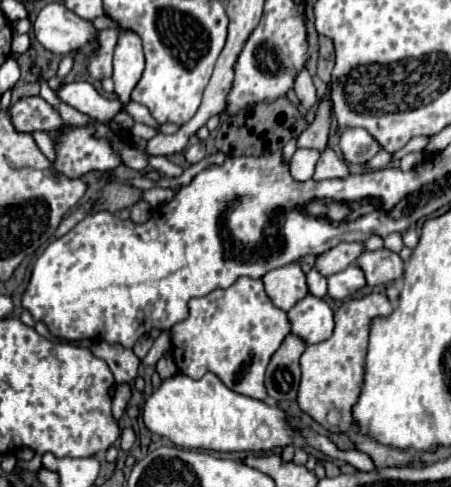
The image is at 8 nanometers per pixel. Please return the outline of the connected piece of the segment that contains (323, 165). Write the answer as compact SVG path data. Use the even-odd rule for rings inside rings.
M325 149L321 153L321 159L315 167L315 175L313 179L321 181L321 179L345 179L349 175L349 167L347 163L335 155L333 149Z

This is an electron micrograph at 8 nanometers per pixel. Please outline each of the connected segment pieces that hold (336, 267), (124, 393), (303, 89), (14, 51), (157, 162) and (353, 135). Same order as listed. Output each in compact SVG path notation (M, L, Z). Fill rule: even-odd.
M339 243L339 245L331 247L329 251L317 255L315 269L317 269L323 277L329 277L329 275L333 275L333 273L339 273L339 271L345 269L347 265L351 265L361 253L363 253L361 243Z
M127 383L117 385L117 393L115 393L115 399L113 399L113 413L115 413L115 419L119 420L125 413L125 405L127 405L131 397L130 386Z
M301 69L299 75L295 77L293 91L297 93L297 97L299 97L299 101L301 101L301 105L303 105L305 109L311 109L311 107L317 105L317 101L319 101L317 93L315 93L313 79L311 79L311 75L309 75L307 69Z
M27 33L25 35L15 35L15 37L12 37L11 55L25 55L29 51L29 45L31 45L31 41L29 41Z
M153 157L151 167L160 174L169 178L178 178L183 173L181 167L175 165L166 157Z
M349 127L349 129L343 129L343 135L341 135L341 151L343 151L345 161L367 163L369 159L377 155L379 145L377 145L377 139L371 137L369 131Z

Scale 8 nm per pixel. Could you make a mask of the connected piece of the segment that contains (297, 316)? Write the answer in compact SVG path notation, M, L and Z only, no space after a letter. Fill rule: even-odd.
M307 295L297 301L289 311L287 319L291 323L291 333L303 339L305 345L321 343L333 333L333 311L325 299Z

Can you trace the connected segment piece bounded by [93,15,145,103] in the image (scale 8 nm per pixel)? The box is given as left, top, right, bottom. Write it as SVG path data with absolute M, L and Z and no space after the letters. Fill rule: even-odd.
M99 17L97 21L93 21L95 27L105 29L105 27L117 27L121 37L117 41L115 47L115 57L113 57L113 83L115 83L115 93L119 95L121 101L129 101L131 91L135 89L135 85L139 83L143 69L145 69L145 57L143 57L143 47L141 47L141 39L135 33L129 33L127 29L121 29L115 21L111 21L109 17Z

